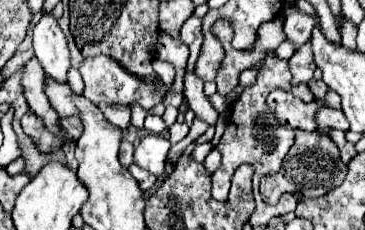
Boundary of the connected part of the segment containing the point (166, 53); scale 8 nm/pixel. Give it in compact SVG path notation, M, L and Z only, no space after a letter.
M158 32L158 44L156 44L156 58L166 60L174 66L176 70L176 78L170 84L168 92L182 92L184 90L184 74L186 74L186 60L188 60L188 46L178 40L172 38L166 32Z

